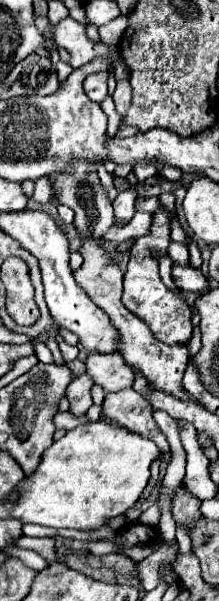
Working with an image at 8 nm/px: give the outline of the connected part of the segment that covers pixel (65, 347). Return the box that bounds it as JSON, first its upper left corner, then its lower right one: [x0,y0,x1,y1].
[55,330,79,362]

